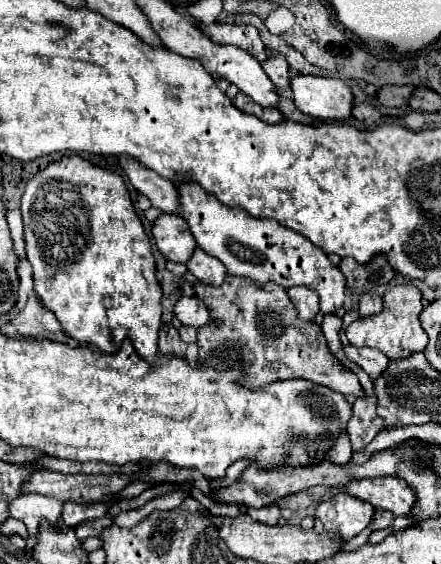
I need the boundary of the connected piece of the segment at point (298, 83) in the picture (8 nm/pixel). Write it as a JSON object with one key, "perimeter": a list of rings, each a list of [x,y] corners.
{"perimeter":[[[296,75],[290,87],[294,91],[294,103],[304,115],[330,121],[344,121],[352,115],[354,95],[340,79]]]}

